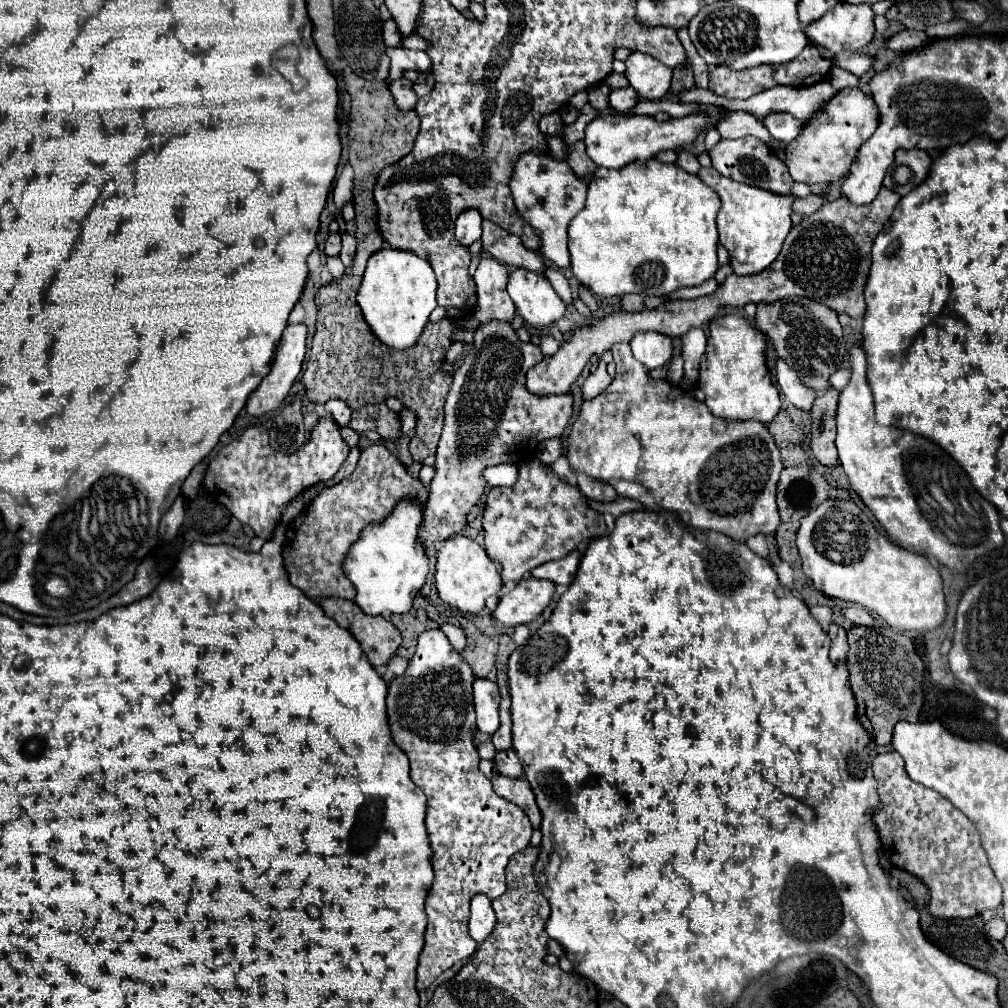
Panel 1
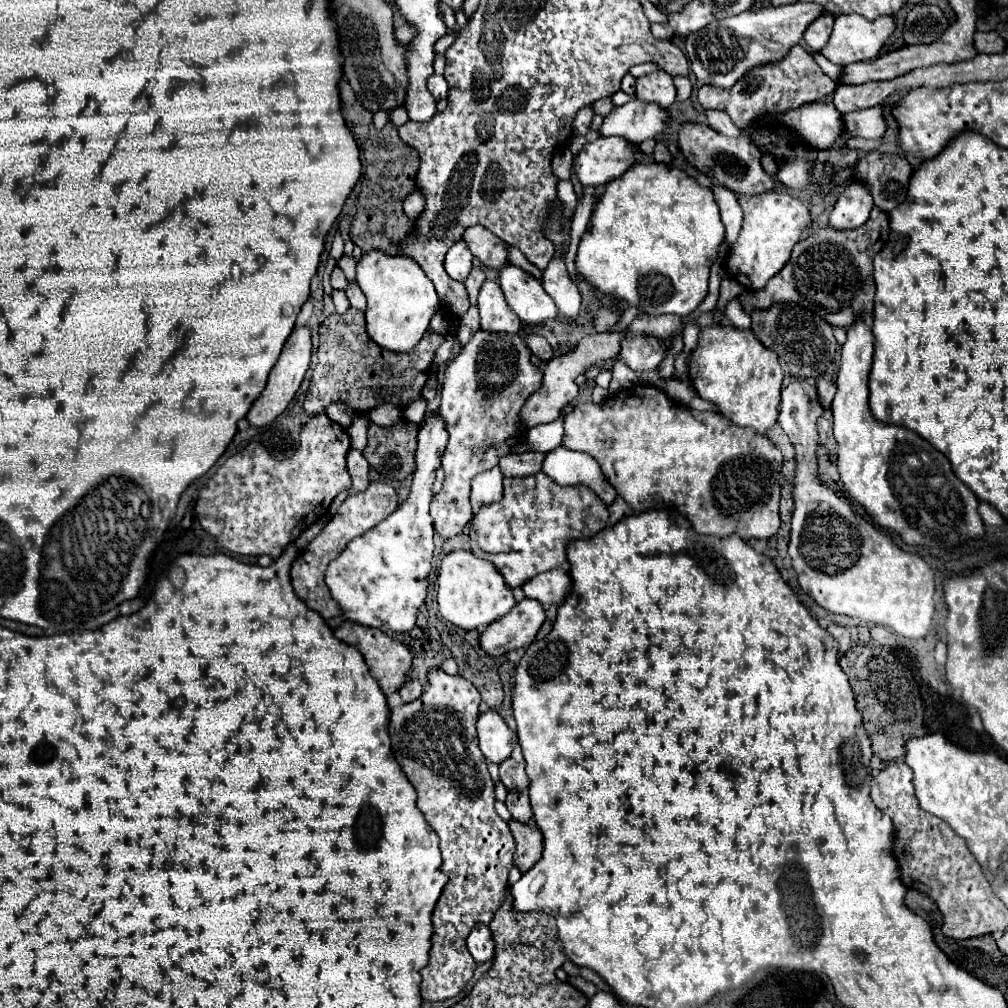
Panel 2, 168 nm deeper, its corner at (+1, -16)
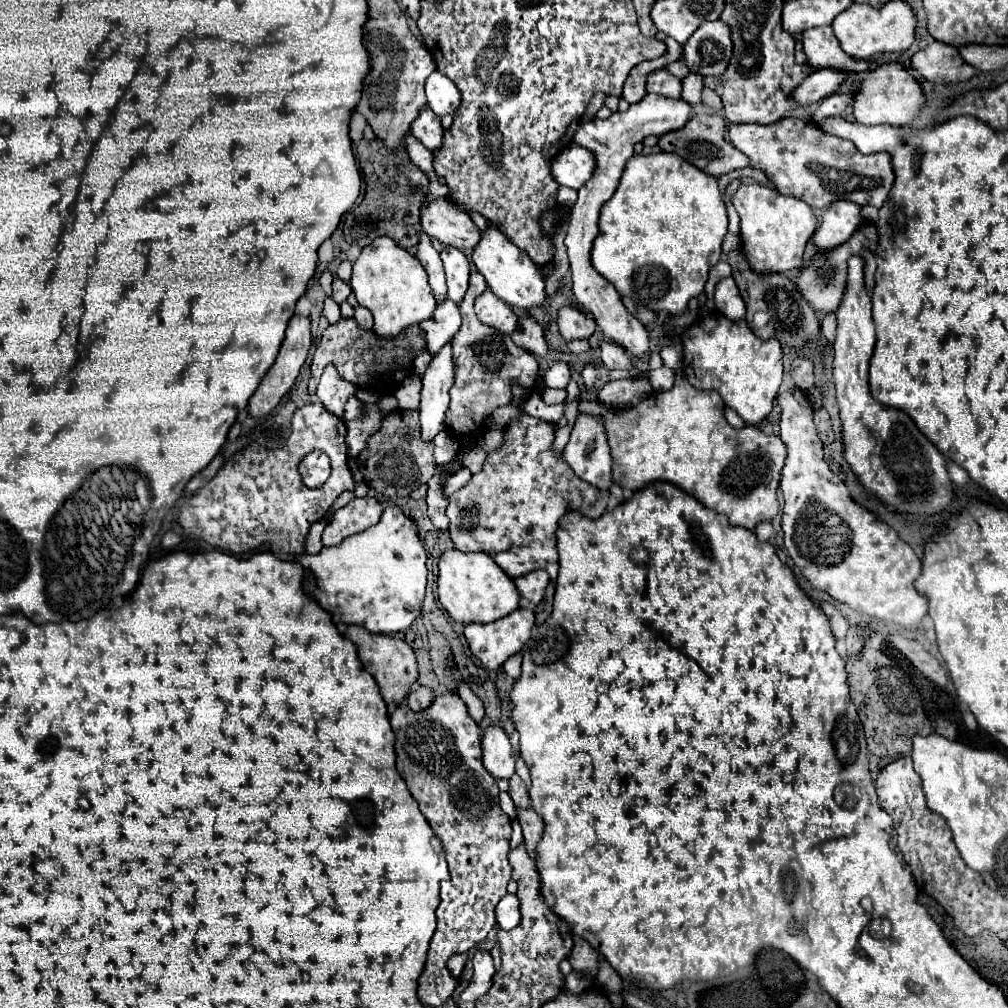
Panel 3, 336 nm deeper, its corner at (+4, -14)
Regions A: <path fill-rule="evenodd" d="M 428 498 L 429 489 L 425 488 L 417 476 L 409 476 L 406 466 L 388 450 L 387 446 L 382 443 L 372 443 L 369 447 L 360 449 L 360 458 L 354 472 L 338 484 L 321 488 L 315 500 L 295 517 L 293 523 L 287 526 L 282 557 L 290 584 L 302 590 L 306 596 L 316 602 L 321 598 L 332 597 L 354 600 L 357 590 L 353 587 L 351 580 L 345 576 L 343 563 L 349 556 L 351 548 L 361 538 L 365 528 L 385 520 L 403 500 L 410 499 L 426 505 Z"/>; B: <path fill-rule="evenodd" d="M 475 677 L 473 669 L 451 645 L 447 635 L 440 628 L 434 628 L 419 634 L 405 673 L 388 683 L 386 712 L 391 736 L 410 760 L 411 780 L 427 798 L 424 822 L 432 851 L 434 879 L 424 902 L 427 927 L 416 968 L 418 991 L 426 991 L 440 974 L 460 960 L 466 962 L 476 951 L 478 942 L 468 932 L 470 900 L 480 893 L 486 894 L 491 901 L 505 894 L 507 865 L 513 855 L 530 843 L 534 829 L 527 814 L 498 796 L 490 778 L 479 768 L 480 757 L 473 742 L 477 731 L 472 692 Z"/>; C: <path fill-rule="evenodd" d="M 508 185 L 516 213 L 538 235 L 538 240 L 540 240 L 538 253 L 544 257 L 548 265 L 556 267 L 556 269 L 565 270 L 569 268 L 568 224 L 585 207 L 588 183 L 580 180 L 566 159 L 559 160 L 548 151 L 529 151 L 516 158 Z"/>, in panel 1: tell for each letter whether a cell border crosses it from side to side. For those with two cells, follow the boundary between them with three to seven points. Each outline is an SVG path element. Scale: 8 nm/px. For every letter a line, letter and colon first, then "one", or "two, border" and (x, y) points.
A: one
B: one
C: one

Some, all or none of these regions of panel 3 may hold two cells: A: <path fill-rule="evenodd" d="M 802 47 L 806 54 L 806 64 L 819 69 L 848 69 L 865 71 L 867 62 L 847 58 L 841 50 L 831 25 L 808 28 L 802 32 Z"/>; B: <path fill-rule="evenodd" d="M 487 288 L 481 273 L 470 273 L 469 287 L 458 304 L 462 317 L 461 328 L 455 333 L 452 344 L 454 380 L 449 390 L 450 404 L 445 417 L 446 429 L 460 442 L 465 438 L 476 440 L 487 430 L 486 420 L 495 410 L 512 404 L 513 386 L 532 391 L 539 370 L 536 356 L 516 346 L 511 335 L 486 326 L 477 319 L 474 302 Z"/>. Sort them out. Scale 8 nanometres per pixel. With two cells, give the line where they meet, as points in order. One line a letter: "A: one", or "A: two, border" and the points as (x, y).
A: one
B: one

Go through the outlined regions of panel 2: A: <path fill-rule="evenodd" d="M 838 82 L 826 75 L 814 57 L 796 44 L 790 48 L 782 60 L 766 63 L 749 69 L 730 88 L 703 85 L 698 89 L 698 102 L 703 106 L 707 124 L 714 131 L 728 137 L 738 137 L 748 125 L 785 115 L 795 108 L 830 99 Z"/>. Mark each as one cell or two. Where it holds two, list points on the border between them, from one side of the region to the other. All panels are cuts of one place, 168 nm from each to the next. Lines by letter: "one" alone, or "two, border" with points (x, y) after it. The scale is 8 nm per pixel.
A: two, border (703, 109), (706, 107), (722, 109), (740, 130)

